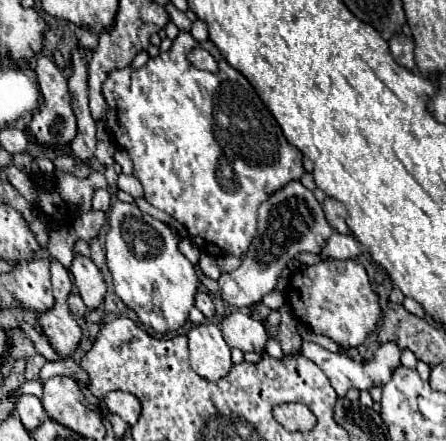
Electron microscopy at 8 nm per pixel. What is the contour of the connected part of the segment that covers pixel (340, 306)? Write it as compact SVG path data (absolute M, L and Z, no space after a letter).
M328 259L310 265L302 271L296 271L290 277L288 287L296 287L302 305L306 305L306 313L298 313L296 317L304 321L316 335L326 335L340 343L344 349L360 347L380 321L382 315L380 297L374 291L366 269L354 259L348 261Z

